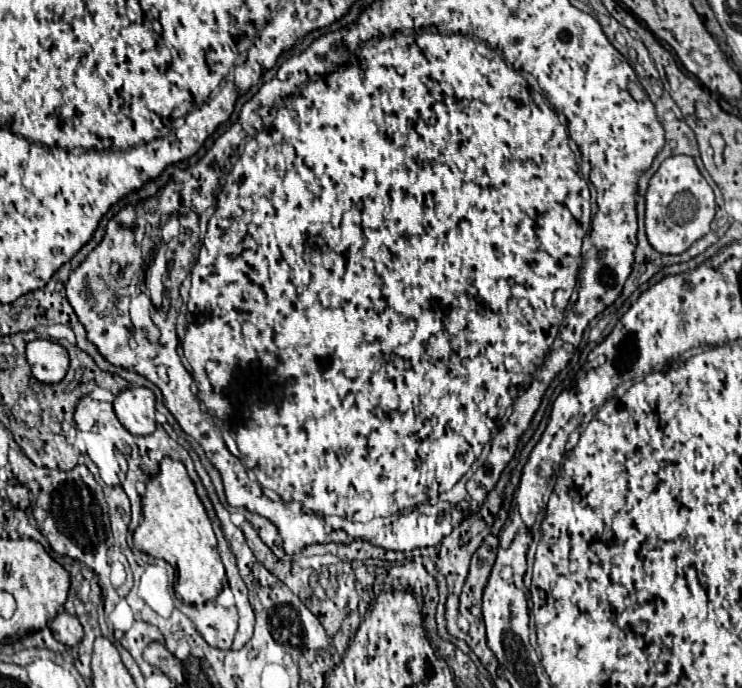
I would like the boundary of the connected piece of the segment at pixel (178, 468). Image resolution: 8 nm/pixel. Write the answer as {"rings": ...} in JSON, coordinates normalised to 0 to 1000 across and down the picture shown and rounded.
{"rings":[[[221,664],[216,688],[199,699],[191,722],[194,757],[181,772],[181,795],[205,810],[226,815],[237,827],[235,859],[248,876],[275,876],[288,871],[305,840],[303,826],[291,801],[291,781],[278,740],[264,719],[261,702],[243,670]]]}

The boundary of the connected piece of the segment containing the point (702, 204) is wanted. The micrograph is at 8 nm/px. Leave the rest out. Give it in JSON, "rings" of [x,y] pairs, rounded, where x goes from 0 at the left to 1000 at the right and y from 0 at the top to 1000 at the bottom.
{"rings":[[[903,225],[879,254],[871,278],[871,342],[887,368],[919,368],[957,336],[962,318],[962,278],[927,225]]]}

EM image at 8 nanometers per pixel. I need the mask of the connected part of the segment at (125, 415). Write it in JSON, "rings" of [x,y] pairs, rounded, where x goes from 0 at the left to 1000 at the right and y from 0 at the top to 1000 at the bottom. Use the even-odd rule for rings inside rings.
{"rings":[[[175,563],[159,571],[154,597],[162,615],[181,632],[202,632],[210,624],[210,577],[199,563]]]}

